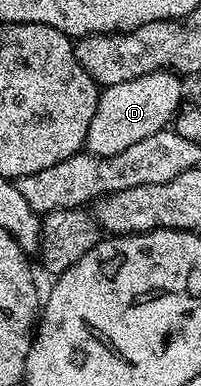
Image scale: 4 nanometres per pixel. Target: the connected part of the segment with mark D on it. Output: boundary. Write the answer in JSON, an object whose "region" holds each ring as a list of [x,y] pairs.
{"region":[[[165,70],[144,74],[130,82],[107,85],[98,98],[98,110],[94,110],[94,122],[90,122],[84,148],[93,156],[113,156],[122,154],[134,142],[142,142],[142,138],[150,138],[150,134],[165,131],[185,99],[183,83],[177,73]]]}

